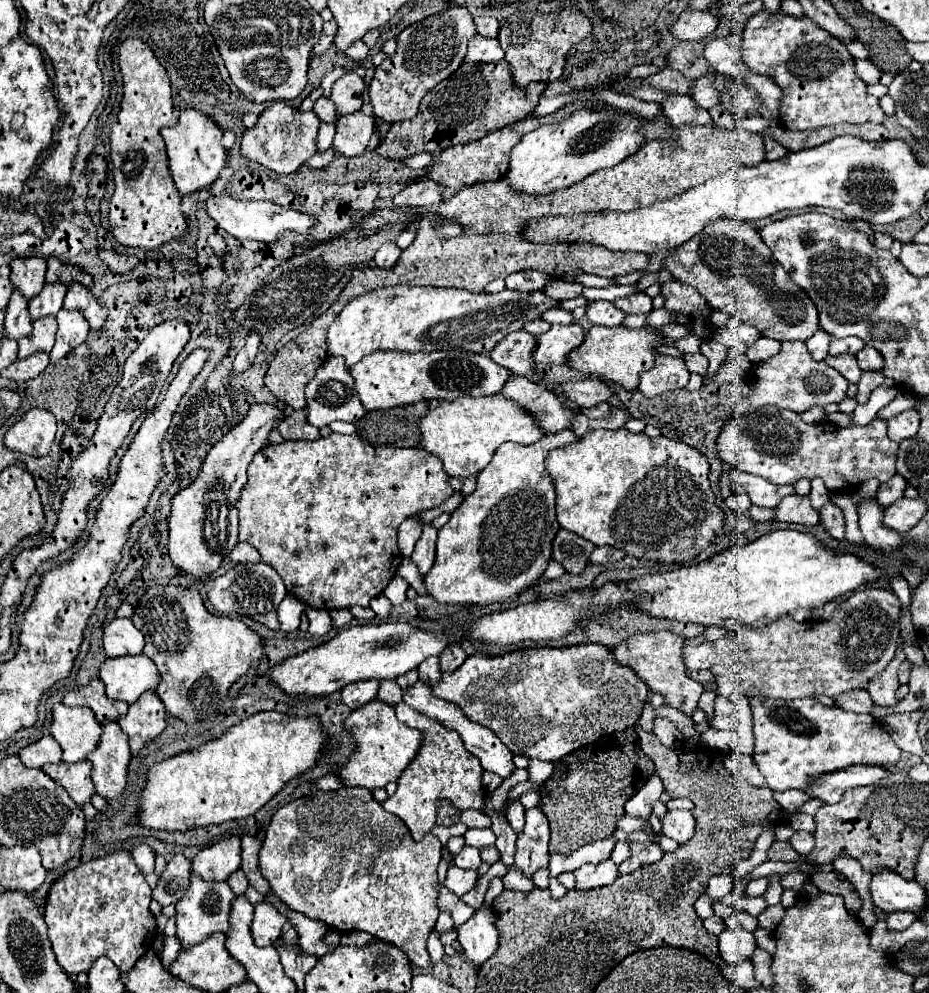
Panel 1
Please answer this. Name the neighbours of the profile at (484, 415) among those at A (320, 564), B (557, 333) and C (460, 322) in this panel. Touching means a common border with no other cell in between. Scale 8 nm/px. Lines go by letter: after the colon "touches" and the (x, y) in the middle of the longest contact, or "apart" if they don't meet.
A: touches (437, 460)
B: apart
C: apart

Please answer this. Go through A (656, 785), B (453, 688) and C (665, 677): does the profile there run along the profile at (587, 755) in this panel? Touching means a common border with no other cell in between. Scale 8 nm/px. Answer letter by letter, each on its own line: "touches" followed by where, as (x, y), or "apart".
A: touches (636, 792)
B: touches (596, 741)
C: apart

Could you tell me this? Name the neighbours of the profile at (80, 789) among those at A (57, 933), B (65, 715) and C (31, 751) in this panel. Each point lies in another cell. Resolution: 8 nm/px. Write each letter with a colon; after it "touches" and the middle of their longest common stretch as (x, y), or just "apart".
A: apart
B: touches (74, 762)
C: touches (50, 763)

